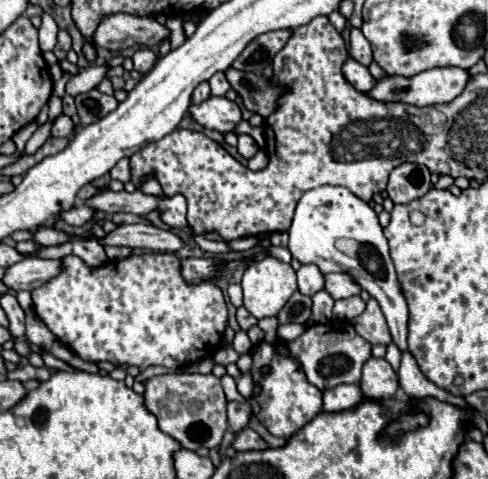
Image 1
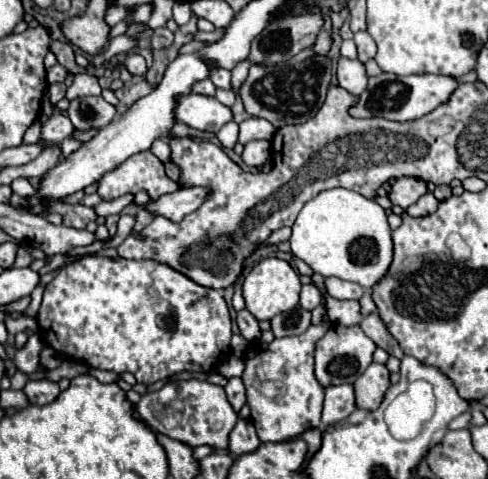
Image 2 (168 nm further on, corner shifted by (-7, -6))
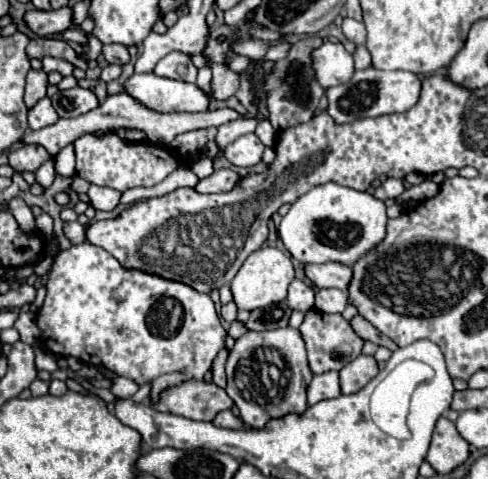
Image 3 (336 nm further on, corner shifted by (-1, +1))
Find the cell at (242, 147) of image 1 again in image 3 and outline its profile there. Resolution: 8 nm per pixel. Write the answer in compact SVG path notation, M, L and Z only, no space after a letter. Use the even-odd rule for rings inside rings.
M245 134L229 144L223 154L233 166L255 166L261 162L263 150L265 146L255 134Z

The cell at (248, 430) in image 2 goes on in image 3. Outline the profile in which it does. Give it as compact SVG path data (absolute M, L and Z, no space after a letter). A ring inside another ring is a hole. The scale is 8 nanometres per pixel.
M231 410L219 412L219 414L213 418L213 424L215 424L215 426L221 426L221 428L243 428L243 426L245 426L239 418L235 418L235 416L231 414Z

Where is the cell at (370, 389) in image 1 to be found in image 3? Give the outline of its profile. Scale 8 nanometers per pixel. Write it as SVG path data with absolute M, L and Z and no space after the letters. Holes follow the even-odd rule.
M361 354L353 362L349 362L345 368L339 370L341 376L341 392L343 394L353 394L361 390L371 378L377 376L377 360L373 356Z

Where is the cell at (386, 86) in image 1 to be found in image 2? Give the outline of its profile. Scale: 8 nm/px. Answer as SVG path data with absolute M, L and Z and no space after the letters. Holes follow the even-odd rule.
M381 73L377 77L369 79L367 89L361 93L359 103L349 109L353 117L385 117L391 121L413 121L427 113L431 113L435 107L447 103L451 97L451 91L455 91L459 83L453 77L447 75L409 75L399 77L391 73Z

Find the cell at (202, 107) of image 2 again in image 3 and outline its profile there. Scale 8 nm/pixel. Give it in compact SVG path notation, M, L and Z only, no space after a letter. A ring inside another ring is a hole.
M133 74L123 82L123 92L155 112L205 112L209 98L197 84L147 74Z

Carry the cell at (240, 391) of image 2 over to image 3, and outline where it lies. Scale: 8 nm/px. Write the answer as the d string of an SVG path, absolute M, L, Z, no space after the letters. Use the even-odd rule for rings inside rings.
M223 348L215 360L213 360L213 366L211 366L211 372L213 372L213 382L221 388L225 388L225 360L227 360L227 348Z

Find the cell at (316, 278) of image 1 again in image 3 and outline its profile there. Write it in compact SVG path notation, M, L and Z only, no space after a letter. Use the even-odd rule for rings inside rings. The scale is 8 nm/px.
M293 280L289 284L289 294L287 294L287 304L293 308L293 310L301 310L301 312L307 312L313 308L315 304L315 292L301 280Z

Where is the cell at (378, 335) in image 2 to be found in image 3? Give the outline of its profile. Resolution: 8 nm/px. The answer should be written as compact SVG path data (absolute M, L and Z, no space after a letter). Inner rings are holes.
M359 314L351 320L351 326L353 326L355 334L357 334L359 338L363 338L363 340L369 340L369 342L373 342L373 344L385 346L385 348L389 348L389 350L395 350L395 348L397 348L397 344L395 344L393 340L389 340L387 336L381 336L381 332L377 332L377 328L373 328L373 324L369 324L369 322L367 322L363 316L359 316Z

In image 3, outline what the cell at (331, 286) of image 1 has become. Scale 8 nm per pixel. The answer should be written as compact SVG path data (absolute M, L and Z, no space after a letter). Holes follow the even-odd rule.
M325 262L325 264L305 264L305 276L317 288L339 288L347 290L351 282L351 268L341 262Z

